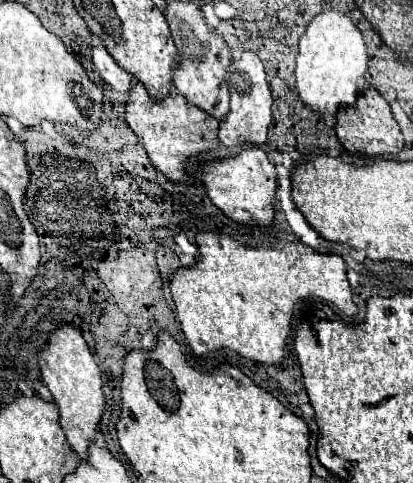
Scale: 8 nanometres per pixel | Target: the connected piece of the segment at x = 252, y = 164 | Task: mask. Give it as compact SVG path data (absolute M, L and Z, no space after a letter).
M245 148L235 158L205 164L201 170L201 180L207 188L211 202L223 210L223 214L245 226L273 226L275 224L275 190L277 190L277 170L269 162L261 148Z

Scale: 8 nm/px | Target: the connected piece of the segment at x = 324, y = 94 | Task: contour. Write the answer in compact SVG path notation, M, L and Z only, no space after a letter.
M325 10L309 22L307 32L299 38L295 66L295 92L303 106L321 116L325 112L335 116L339 106L353 106L359 96L365 70L367 46L363 42L363 34L349 16L335 10Z

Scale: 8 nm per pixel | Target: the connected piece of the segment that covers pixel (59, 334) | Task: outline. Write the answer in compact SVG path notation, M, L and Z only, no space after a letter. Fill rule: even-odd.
M75 328L55 330L51 334L49 342L39 352L39 366L41 366L43 382L49 388L49 392L53 394L53 400L59 408L61 428L63 428L71 448L79 454L81 460L85 460L89 444L95 440L95 432L99 430L97 424L101 422L101 416L105 410L101 370L95 364L87 342Z

